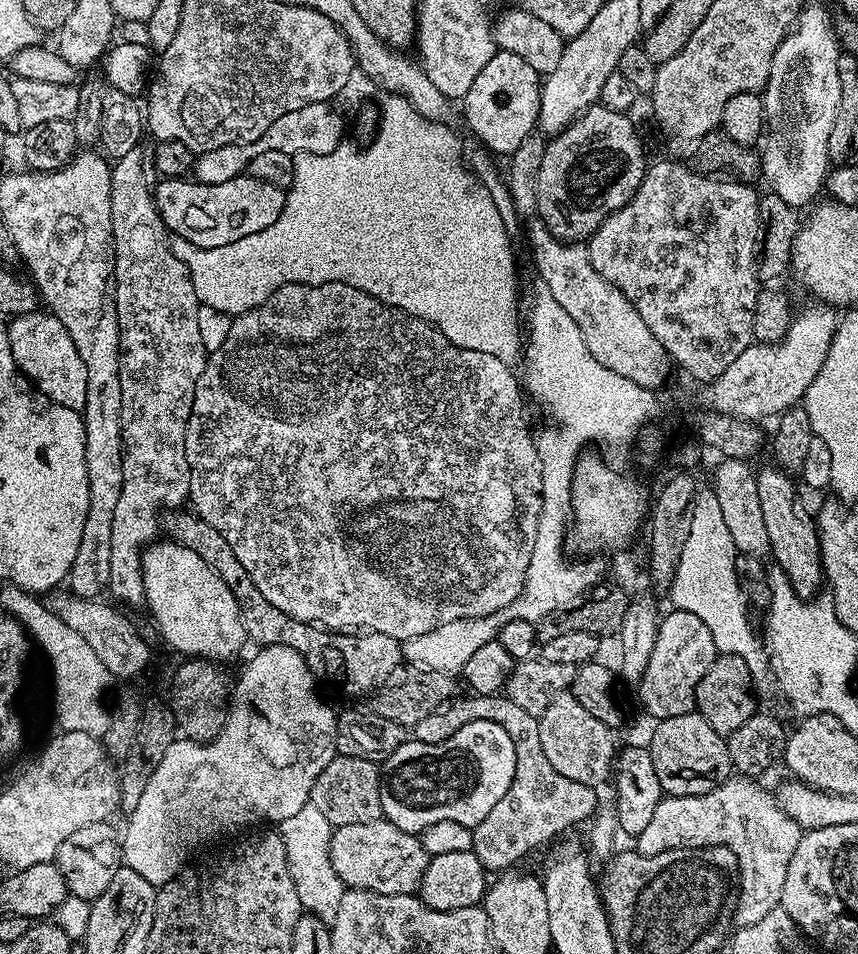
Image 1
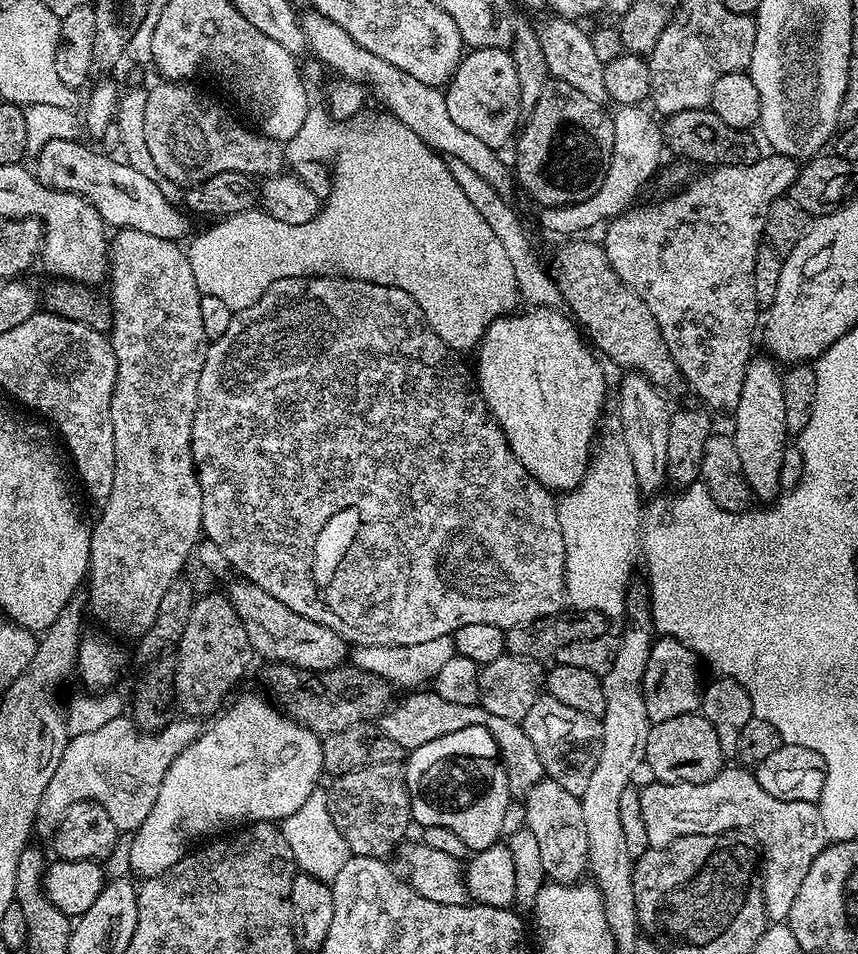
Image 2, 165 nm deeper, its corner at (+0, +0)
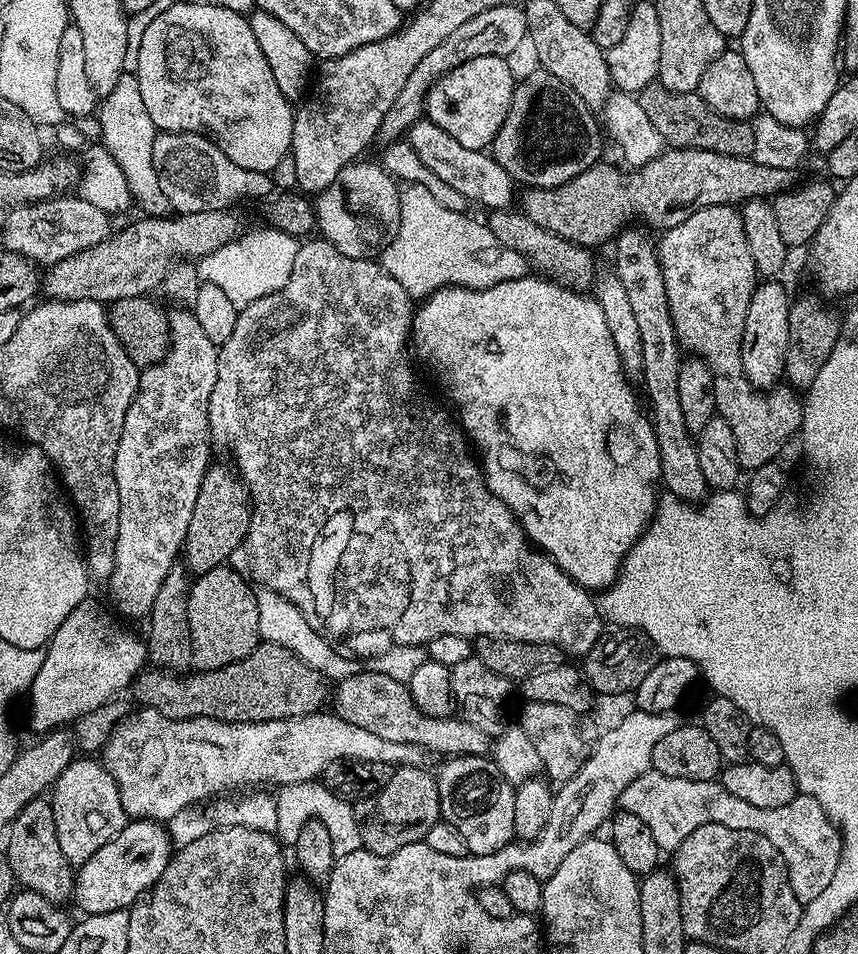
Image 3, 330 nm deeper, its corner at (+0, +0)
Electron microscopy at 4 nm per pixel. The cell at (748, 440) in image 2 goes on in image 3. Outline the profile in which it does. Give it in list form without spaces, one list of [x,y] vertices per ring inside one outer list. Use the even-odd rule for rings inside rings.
[[[768,278],[757,283],[754,294],[750,298],[750,310],[746,310],[746,326],[742,330],[742,370],[746,370],[746,378],[750,378],[753,386],[761,390],[769,390],[768,388],[774,387],[776,383],[781,383],[786,366],[786,342],[790,342],[790,295],[788,296],[787,290],[779,284],[780,282],[779,279]]]

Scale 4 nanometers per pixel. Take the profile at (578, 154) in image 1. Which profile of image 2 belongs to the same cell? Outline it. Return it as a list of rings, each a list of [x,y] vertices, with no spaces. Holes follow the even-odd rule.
[[[549,79],[548,85],[542,90],[542,98],[538,98],[538,106],[534,108],[534,114],[528,116],[523,126],[519,129],[518,135],[514,140],[514,149],[516,148],[516,164],[514,163],[514,176],[520,184],[545,208],[566,207],[568,204],[584,202],[591,196],[598,193],[602,186],[603,179],[606,178],[607,170],[611,164],[611,152],[614,150],[614,126],[612,125],[612,116],[604,113],[605,105],[599,100],[586,98],[579,90],[574,90],[574,86],[566,86],[566,82],[561,80]]]

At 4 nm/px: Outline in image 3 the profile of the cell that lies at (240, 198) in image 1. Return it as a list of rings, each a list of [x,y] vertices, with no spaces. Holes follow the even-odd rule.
[[[353,162],[348,164],[326,186],[326,190],[315,193],[314,207],[316,210],[316,225],[323,239],[328,241],[334,250],[342,250],[346,258],[358,258],[359,260],[371,260],[383,253],[384,247],[398,234],[400,225],[400,188],[393,176],[379,163],[360,164]]]

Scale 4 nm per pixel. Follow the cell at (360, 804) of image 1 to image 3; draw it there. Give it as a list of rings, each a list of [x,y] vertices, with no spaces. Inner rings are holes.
[[[400,766],[372,796],[363,797],[354,804],[360,843],[367,851],[379,856],[389,856],[402,846],[419,844],[424,836],[442,819],[438,782],[435,775],[424,766]]]

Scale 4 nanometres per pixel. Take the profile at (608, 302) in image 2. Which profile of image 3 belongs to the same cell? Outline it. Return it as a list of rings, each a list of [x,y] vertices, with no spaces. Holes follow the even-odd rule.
[[[494,209],[487,213],[486,223],[488,229],[502,242],[502,246],[510,246],[510,250],[518,250],[528,259],[529,265],[537,273],[543,274],[548,278],[555,278],[566,288],[584,290],[593,283],[594,271],[592,272],[593,253],[580,244],[570,242],[558,234],[550,234],[542,230],[530,218],[526,218],[524,213],[519,210]]]

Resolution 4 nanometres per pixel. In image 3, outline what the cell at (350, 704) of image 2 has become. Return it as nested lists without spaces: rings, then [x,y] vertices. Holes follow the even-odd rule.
[[[261,642],[246,658],[234,662],[230,666],[222,666],[218,670],[189,671],[187,674],[169,672],[167,670],[145,670],[132,681],[130,692],[141,701],[143,707],[158,710],[158,714],[166,714],[166,718],[185,720],[186,718],[214,718],[231,724],[257,724],[267,720],[289,720],[295,716],[309,716],[321,711],[330,700],[330,684],[324,675],[314,666],[306,666],[294,650],[286,650],[286,646]]]

